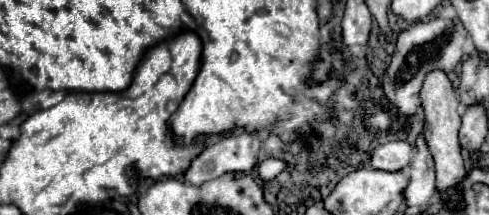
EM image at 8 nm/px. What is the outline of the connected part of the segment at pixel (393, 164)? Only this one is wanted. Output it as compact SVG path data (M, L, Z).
M389 141L371 151L371 167L381 171L401 171L409 165L413 147L407 141Z

